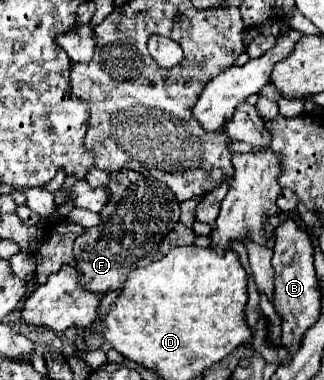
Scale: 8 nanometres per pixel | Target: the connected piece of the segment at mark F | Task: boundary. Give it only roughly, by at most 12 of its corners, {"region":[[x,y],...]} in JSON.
{"region":[[112,173],[100,225],[74,241],[80,287],[120,289],[152,263],[180,203],[156,179]]}

